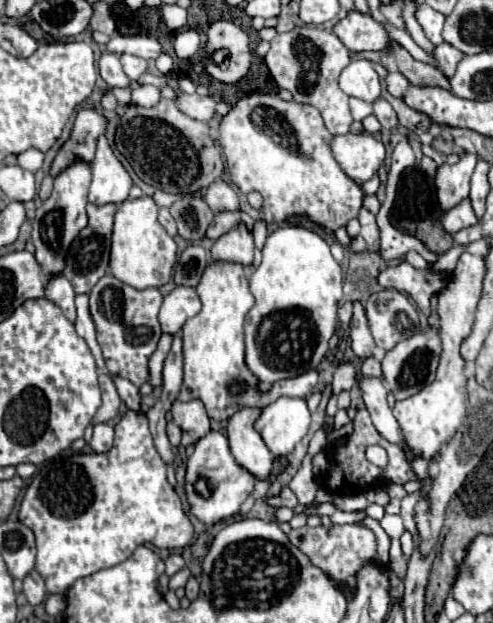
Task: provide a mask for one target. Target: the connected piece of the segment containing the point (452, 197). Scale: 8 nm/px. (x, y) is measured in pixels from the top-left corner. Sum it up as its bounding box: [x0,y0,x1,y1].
[435,153,477,211]

